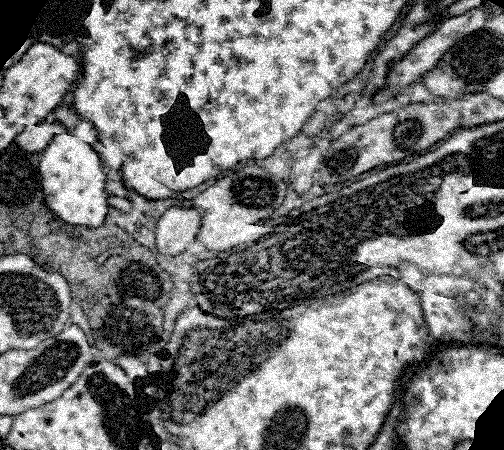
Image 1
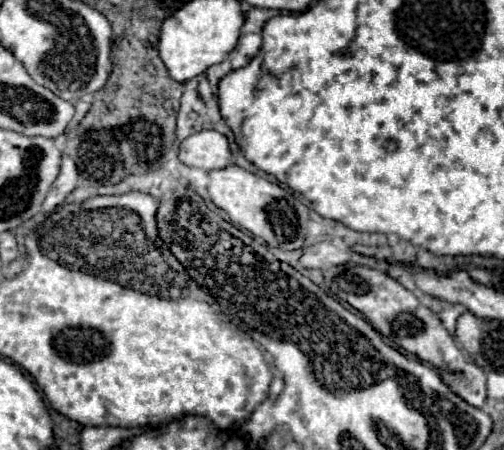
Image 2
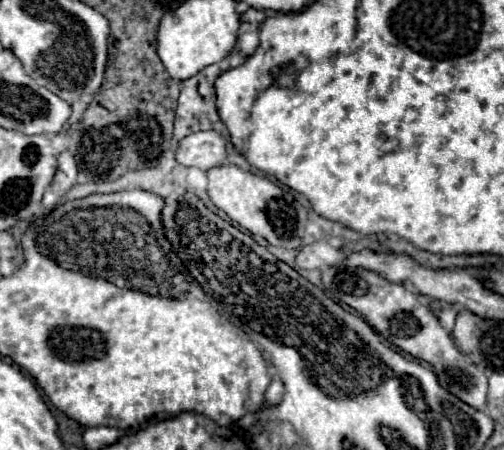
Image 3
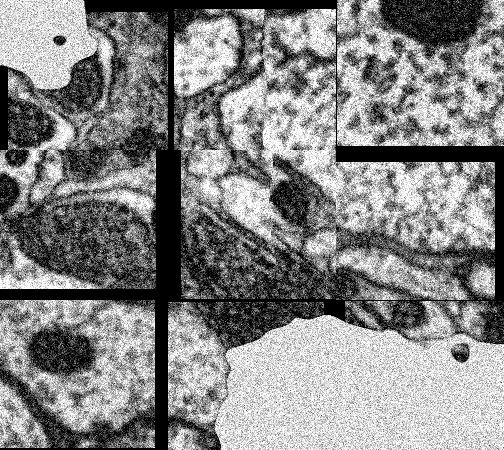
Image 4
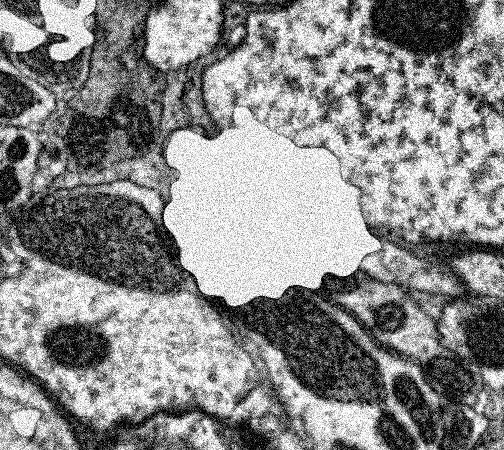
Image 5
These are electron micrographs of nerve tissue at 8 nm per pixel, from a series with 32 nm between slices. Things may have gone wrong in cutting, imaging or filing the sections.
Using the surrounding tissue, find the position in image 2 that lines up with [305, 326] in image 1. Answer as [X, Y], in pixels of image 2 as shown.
[188, 310]

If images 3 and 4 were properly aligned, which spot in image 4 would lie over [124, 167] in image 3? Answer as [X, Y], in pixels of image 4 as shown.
[112, 167]

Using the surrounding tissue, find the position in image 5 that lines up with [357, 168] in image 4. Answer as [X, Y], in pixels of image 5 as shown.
[360, 162]

